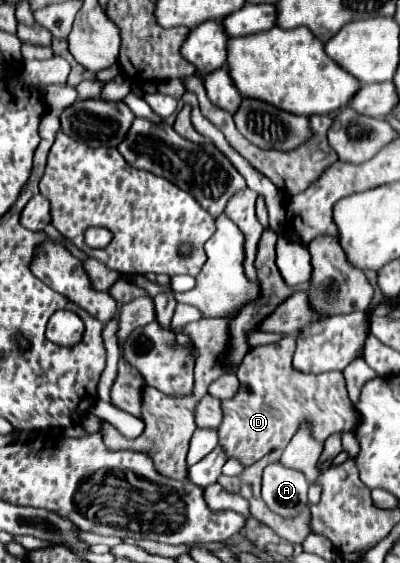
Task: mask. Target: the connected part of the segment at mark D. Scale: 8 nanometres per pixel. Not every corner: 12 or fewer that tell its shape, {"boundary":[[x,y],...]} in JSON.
{"boundary":[[295,334],[255,346],[219,446],[251,466],[303,420],[351,432],[343,374],[293,368]]}

